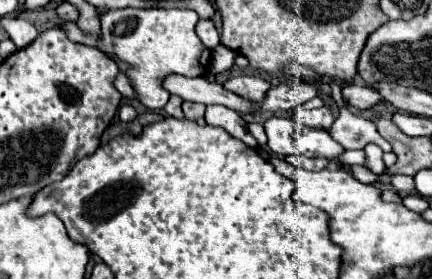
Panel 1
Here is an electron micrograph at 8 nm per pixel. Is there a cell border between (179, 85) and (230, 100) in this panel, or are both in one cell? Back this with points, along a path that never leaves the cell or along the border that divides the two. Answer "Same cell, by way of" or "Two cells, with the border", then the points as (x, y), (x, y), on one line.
Same cell, by way of (187, 91)

